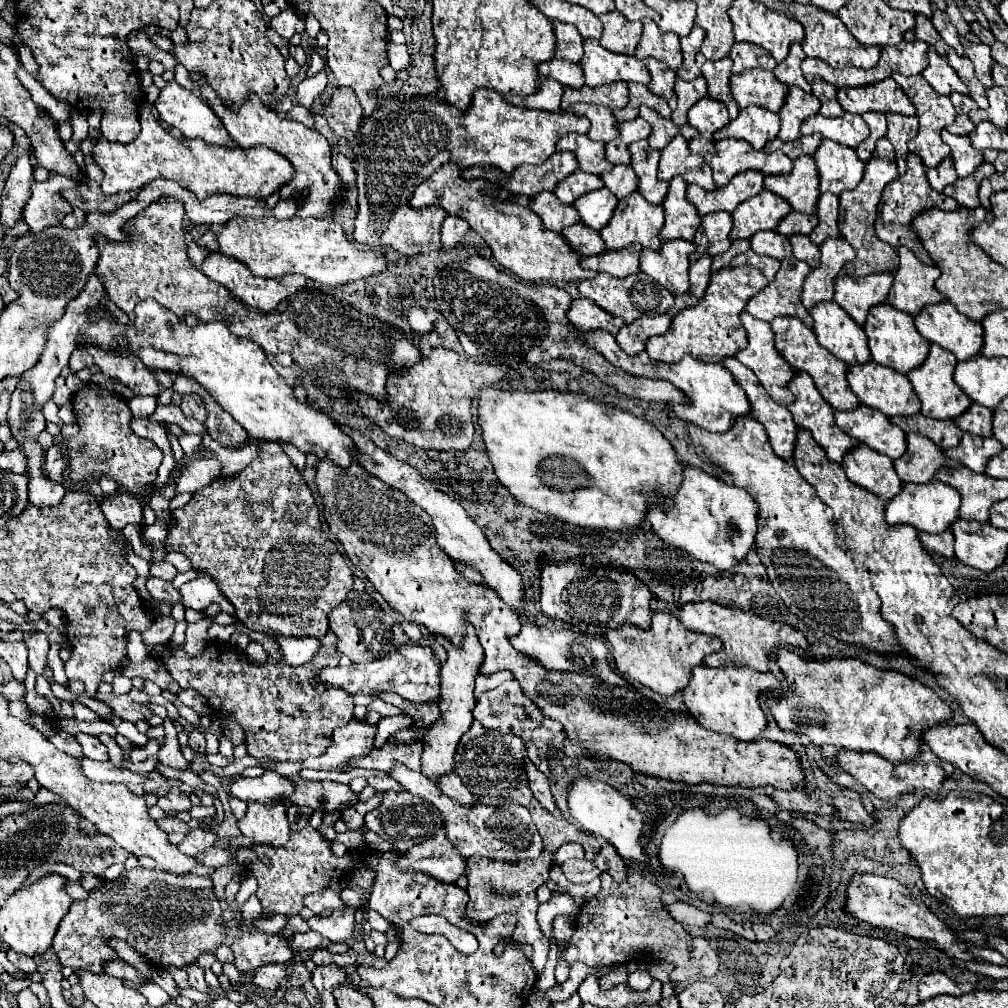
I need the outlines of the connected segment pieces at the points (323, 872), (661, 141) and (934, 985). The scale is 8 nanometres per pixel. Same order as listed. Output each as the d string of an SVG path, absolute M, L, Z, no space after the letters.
M310 825L306 829L302 829L300 833L292 833L288 843L280 849L268 849L268 845L256 845L256 853L258 855L266 855L270 857L272 865L266 867L262 865L262 861L254 861L248 869L250 873L256 875L258 879L258 899L264 905L264 911L274 911L274 913L284 913L288 917L298 913L298 903L302 903L302 897L312 893L312 891L320 891L326 889L330 885L332 877L344 877L346 873L350 873L356 865L360 865L360 861L354 859L352 853L346 853L342 859L338 859L332 849L330 849L330 841L326 841L316 829L312 829Z
M640 107L640 117L652 125L652 133L648 137L648 143L652 145L652 149L664 149L672 141L672 137L678 133L678 127L670 119L660 117L650 107Z
M934 971L934 973L928 973L920 979L918 983L918 995L920 995L920 1001L926 1001L930 997L936 997L936 995L942 995L942 993L948 993L948 995L962 995L962 991L958 989L958 985L948 979L942 971Z

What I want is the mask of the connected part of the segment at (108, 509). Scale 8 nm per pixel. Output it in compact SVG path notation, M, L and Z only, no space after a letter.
M118 493L114 497L106 497L100 505L106 521L112 525L112 529L122 531L128 523L142 525L142 505L134 495Z

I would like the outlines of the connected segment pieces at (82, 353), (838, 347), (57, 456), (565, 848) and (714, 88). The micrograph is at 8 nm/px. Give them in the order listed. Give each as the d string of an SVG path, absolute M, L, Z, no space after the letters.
M75 349L69 359L69 367L73 373L83 369L90 368L93 364L92 356L85 349Z
M834 301L816 303L810 309L810 315L814 319L812 331L816 333L818 343L834 357L842 359L846 365L866 363L870 359L864 329L856 325Z
M58 445L51 446L50 449L46 451L46 457L44 457L44 471L46 471L48 479L60 483L67 462L67 457L64 457L64 451L62 451Z
M566 843L566 845L562 845L562 847L554 853L554 863L556 863L556 865L562 865L566 859L572 859L572 857L578 857L578 859L584 857L582 845L576 845L576 843Z
M700 53L696 55L696 65L700 67L702 75L706 77L708 81L708 95L716 101L722 101L726 107L728 107L728 115L730 119L736 119L738 117L738 107L734 105L732 101L732 95L730 95L730 89L728 89L728 71L724 67L724 61L708 61L704 59Z

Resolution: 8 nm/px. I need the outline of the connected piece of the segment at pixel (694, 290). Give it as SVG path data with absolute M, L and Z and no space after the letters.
M702 255L696 263L690 265L690 293L696 295L698 299L704 297L704 291L708 287L710 265L712 265L712 257L710 255Z

